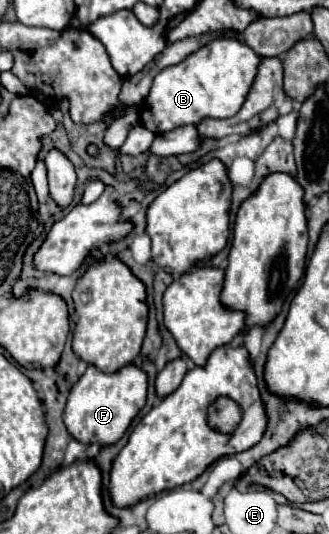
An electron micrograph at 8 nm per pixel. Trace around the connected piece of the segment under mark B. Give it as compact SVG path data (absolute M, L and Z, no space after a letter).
M222 37L214 43L208 43L194 55L188 55L182 63L168 67L156 75L154 85L144 105L140 107L142 125L160 135L180 125L196 125L208 117L226 119L236 115L246 99L246 91L254 81L258 63L260 57L236 39Z

